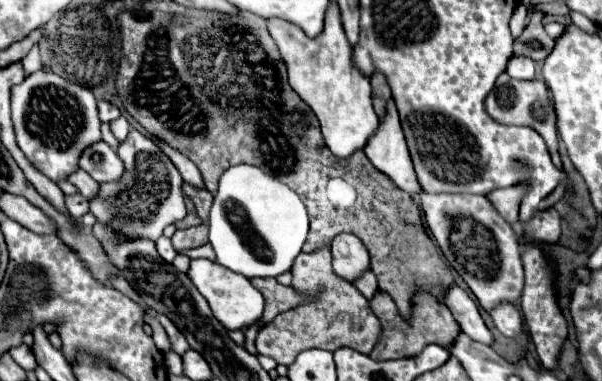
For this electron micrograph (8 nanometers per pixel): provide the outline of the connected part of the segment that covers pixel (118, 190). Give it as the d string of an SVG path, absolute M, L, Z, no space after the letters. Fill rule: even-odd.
M135 128L129 130L119 146L119 156L127 166L127 174L123 174L121 182L101 184L99 196L89 202L91 212L97 220L111 220L111 224L121 232L127 232L127 236L147 236L157 240L167 224L175 224L187 212L181 190L183 178L155 140Z

